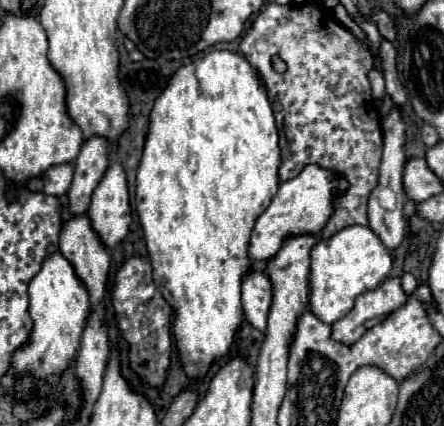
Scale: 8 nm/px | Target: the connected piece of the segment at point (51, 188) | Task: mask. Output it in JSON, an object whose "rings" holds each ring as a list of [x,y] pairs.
{"rings":[[[56,164],[42,172],[42,182],[44,182],[44,192],[52,196],[62,196],[70,184],[72,184],[72,164]]]}

